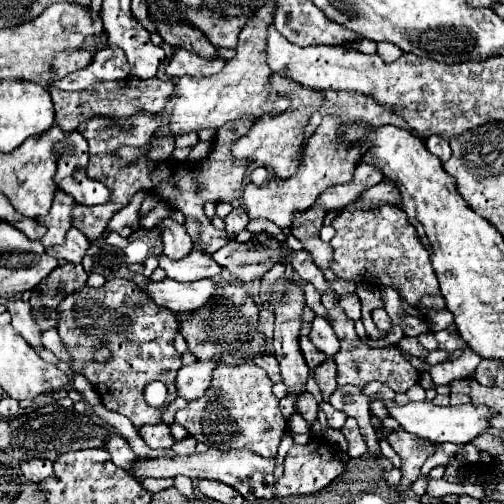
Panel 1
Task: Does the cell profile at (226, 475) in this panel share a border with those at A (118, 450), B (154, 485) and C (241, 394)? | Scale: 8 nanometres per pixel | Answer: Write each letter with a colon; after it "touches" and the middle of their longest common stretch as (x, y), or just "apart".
A: touches (131, 463)
B: touches (156, 477)
C: touches (243, 449)

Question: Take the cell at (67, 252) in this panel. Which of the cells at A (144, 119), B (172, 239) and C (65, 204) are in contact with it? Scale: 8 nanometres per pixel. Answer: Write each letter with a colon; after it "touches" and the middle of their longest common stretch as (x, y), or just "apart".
A: touches (82, 233)
B: apart
C: touches (63, 241)

